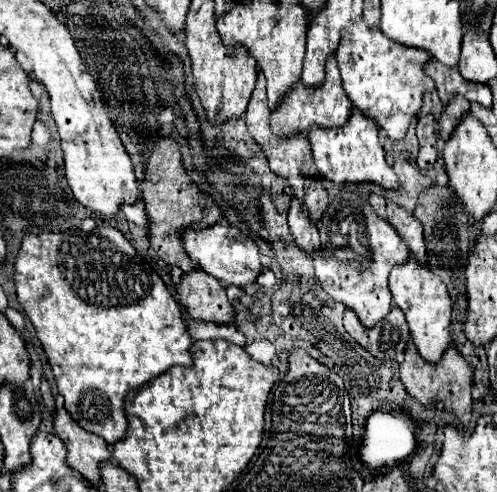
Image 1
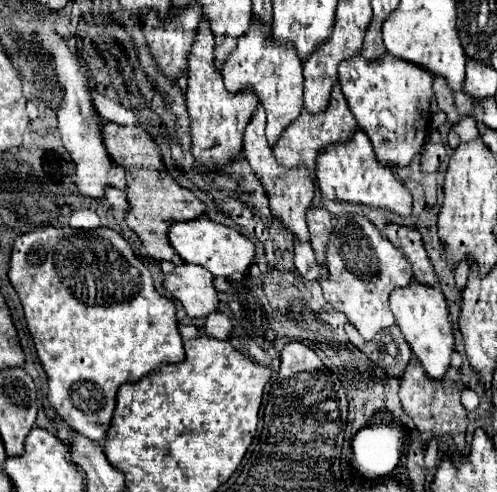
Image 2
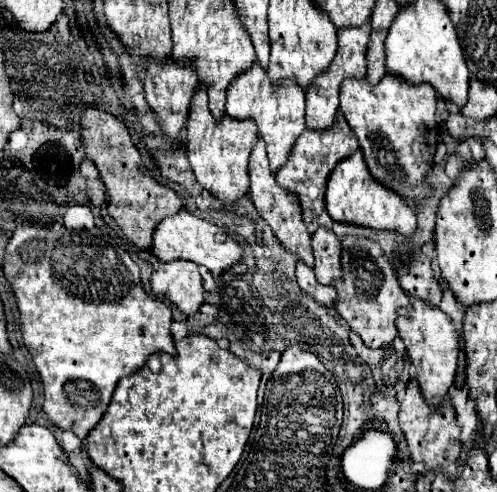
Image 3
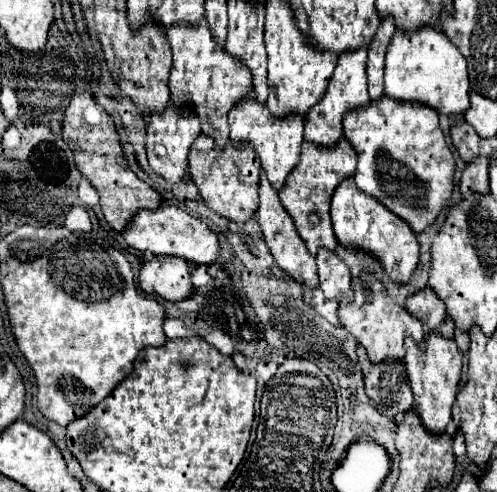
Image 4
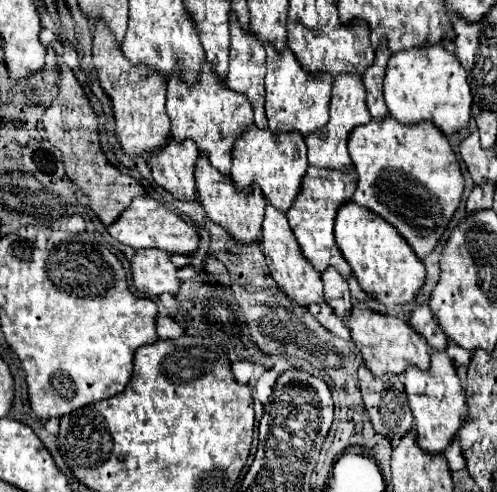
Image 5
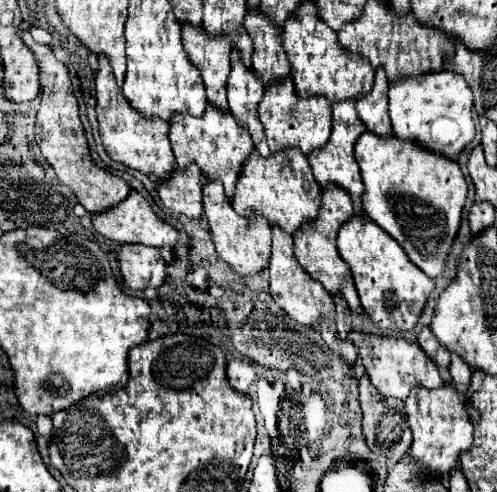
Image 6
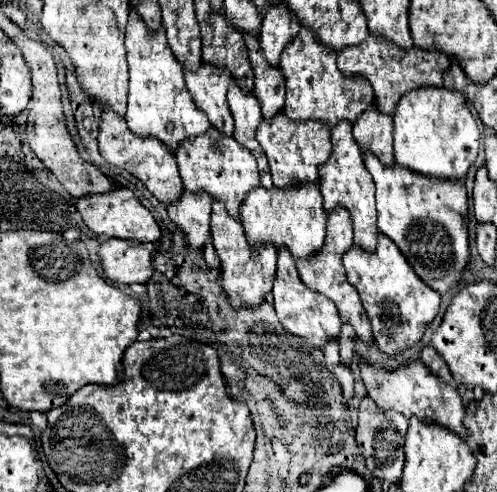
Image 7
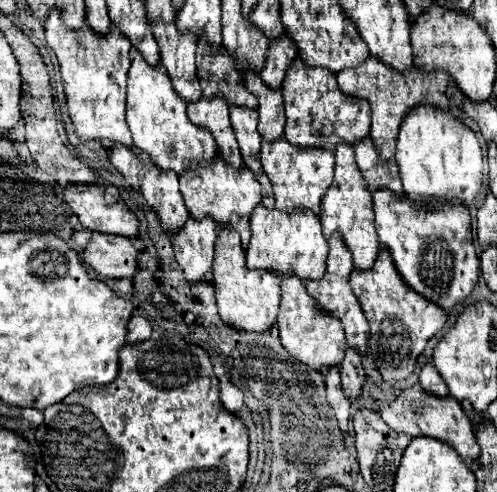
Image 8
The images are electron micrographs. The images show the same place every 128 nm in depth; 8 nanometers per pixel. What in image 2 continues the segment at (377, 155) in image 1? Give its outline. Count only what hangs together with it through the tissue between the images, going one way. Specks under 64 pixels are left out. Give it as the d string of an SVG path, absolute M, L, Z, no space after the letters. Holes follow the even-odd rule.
M360 128L354 132L348 144L332 144L332 148L324 148L324 152L320 152L316 158L314 172L324 198L380 206L398 214L410 214L412 196L408 188L394 176L390 168L384 168L380 160L376 160L376 152L372 152L372 144L368 144L368 138L364 132L360 132Z

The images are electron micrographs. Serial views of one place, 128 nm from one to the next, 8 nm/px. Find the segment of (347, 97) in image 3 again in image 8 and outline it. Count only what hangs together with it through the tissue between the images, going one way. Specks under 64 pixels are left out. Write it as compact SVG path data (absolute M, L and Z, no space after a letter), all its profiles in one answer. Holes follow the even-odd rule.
M388 188L374 190L376 230L380 244L392 254L392 260L410 288L444 310L462 302L478 280L478 256L470 232L470 214L464 204L444 204L436 212L420 212L412 208L406 196Z

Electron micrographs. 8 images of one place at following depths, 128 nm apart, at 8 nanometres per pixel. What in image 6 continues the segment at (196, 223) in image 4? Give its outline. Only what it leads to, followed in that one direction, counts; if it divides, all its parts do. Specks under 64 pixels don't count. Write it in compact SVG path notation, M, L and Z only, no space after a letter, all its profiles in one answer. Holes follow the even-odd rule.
M136 190L130 192L130 196L120 202L118 206L102 212L102 214L94 214L92 216L92 224L96 228L96 232L100 232L102 236L106 236L108 240L114 240L118 244L144 244L144 246L154 246L154 248L162 248L162 246L170 246L174 248L178 238L180 238L180 232L164 222L148 204L148 200L138 194Z

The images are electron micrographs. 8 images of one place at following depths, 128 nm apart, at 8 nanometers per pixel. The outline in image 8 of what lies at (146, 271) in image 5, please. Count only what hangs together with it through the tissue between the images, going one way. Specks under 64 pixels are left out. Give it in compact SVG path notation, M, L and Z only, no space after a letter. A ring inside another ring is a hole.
M96 232L84 248L84 262L104 278L134 278L140 272L138 254L130 238Z

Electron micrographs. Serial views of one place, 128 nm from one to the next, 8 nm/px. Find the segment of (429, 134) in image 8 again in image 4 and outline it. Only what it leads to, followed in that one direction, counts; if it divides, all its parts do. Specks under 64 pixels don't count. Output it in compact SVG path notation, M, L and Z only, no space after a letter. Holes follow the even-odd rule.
M438 24L436 28L420 28L420 32L394 32L386 52L384 92L396 100L428 104L442 114L462 114L470 106L466 58Z

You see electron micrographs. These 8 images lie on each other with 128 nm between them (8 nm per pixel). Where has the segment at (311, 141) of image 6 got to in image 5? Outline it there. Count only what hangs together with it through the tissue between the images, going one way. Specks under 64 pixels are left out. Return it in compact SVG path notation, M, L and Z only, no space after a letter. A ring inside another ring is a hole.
M266 44L266 116L268 126L272 132L300 132L300 134L312 134L328 122L328 104L330 104L330 88L334 78L330 78L326 72L314 74L304 72L300 68L300 62L292 54L290 48L284 48L284 52L276 52L272 44Z

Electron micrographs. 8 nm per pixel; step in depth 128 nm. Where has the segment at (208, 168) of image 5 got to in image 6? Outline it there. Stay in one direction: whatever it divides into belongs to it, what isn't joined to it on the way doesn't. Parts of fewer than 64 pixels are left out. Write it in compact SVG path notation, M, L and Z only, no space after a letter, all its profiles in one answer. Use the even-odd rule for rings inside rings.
M206 180L202 192L204 192L204 214L218 256L240 274L256 274L264 270L268 266L270 244L272 244L270 224L266 220L244 220L244 216L236 214L230 200L224 196L224 186L220 184L220 180Z

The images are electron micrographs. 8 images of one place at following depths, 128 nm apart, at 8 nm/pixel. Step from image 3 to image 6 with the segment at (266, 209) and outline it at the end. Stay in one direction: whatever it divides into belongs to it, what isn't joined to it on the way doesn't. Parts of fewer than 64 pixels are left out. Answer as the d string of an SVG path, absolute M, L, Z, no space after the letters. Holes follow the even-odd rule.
M272 228L272 256L270 256L270 294L276 300L276 304L298 324L304 326L316 326L324 316L334 316L334 302L328 292L324 292L324 286L320 286L312 276L304 274L304 268L300 268L294 260L294 240L288 232L282 228Z

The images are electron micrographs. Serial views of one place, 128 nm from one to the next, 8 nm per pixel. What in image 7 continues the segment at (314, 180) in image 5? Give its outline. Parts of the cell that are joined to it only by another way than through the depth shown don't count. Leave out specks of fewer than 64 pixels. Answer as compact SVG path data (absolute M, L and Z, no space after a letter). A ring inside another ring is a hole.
M338 208L336 212L328 214L328 226L326 226L326 238L322 244L322 252L312 254L312 258L308 260L296 260L296 268L300 272L300 278L304 280L304 284L310 290L316 290L320 294L324 294L326 298L330 298L340 312L342 322L350 322L356 336L360 336L364 342L372 342L372 330L370 330L370 320L362 308L362 302L358 298L356 288L348 282L344 266L342 266L342 254L352 246L352 218L348 216L348 212L344 212L344 208Z

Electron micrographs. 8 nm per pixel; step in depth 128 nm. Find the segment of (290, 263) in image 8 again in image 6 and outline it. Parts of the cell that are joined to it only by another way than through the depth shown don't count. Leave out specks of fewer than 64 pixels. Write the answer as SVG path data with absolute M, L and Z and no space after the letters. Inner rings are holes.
M286 148L284 152L274 152L268 158L260 156L258 150L252 150L252 156L242 164L236 180L232 206L242 216L258 212L270 224L278 224L288 234L294 234L302 222L316 218L320 208L320 186L316 184L310 164L300 148Z

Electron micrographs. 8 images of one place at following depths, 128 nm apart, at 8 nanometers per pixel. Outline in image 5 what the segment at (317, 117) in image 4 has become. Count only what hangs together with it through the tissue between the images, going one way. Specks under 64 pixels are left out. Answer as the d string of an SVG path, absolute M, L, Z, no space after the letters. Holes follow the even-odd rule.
M340 74L334 76L332 84L332 100L330 100L330 120L328 124L320 130L314 132L314 136L306 136L306 146L308 146L308 162L320 168L332 168L332 170L344 170L352 164L348 150L346 150L346 140L348 134L360 126L370 122L372 116L366 108L366 88L362 82L362 76L352 76L352 74Z

